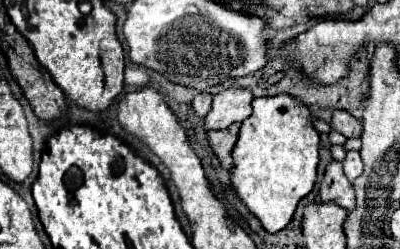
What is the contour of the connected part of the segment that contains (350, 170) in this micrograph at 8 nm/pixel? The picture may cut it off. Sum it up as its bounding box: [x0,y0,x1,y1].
[343,152,363,182]

